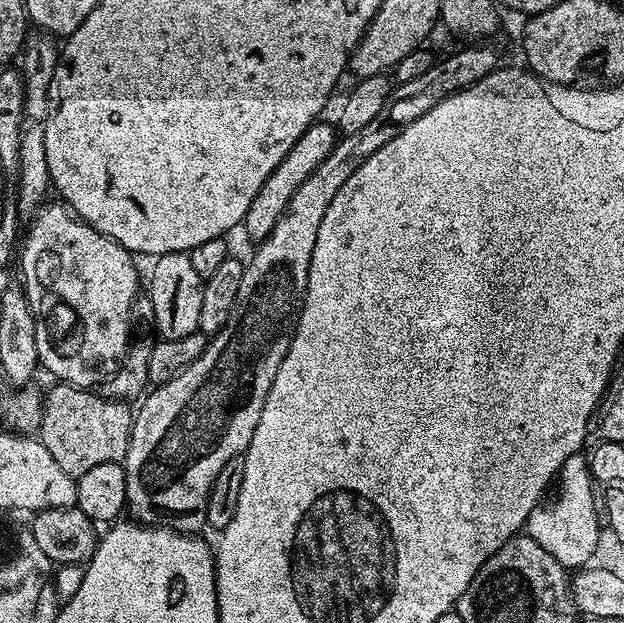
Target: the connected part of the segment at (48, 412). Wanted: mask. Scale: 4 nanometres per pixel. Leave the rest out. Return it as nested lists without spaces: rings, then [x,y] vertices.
[[[60,381],[44,392],[39,438],[55,461],[73,479],[95,469],[95,465],[121,463],[129,448],[134,412],[128,402],[111,399],[93,389],[73,387]]]

